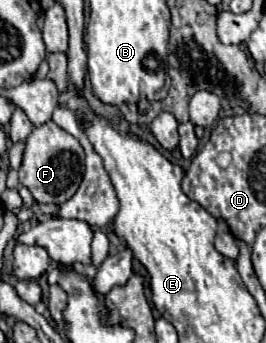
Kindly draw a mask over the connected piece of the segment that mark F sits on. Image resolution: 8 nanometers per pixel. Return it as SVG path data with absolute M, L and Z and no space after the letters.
M47 121L41 127L35 127L25 141L23 163L19 169L19 183L27 187L37 203L55 203L61 205L71 199L83 179L85 169L85 151L81 143L57 127L53 121Z

